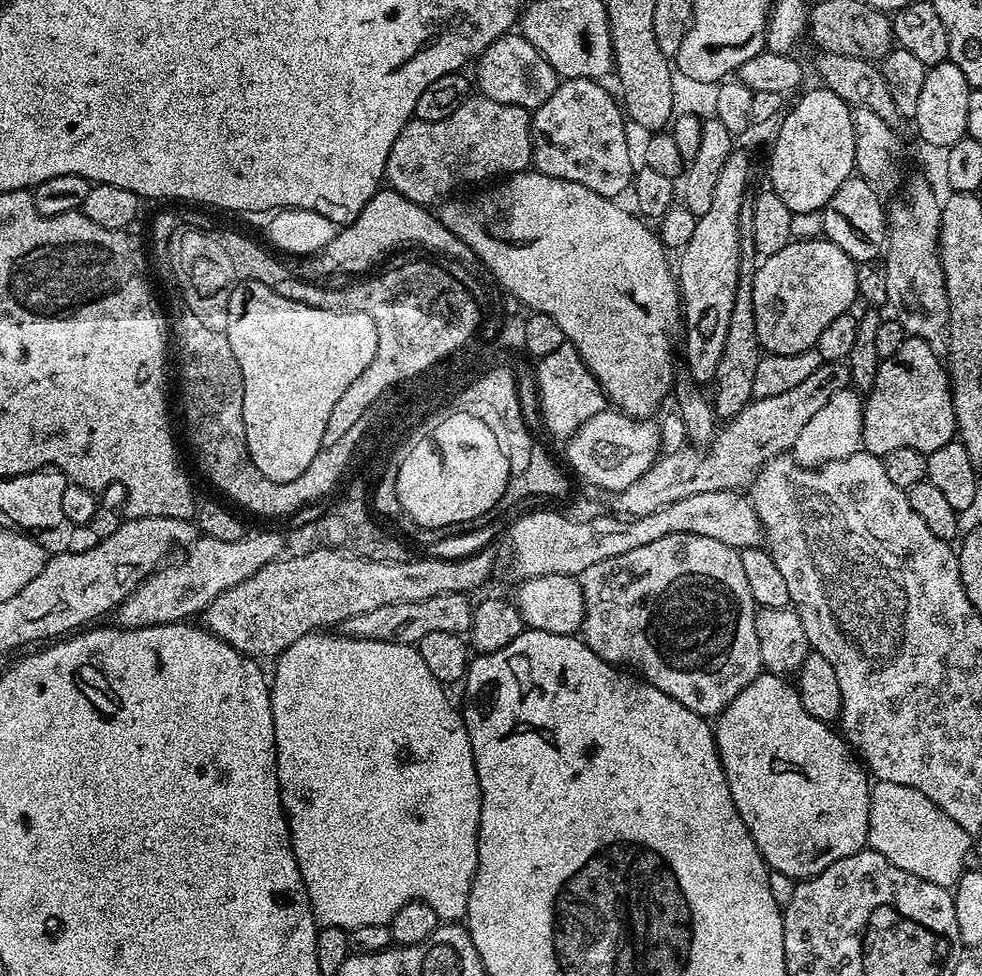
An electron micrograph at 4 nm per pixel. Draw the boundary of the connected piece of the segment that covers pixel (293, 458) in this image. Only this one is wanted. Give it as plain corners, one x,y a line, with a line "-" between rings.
245,280
230,294
226,331
230,350
234,350
234,358
238,358
238,370
242,370
242,386
244,387
242,422
246,426
246,446
250,450
250,458
254,462
254,466
258,466
258,470
262,470
262,474
266,474
268,480
273,480
279,484
288,484
291,480
297,480
300,477
302,470
306,470
306,466
310,466
310,462
314,462
314,458
324,447
326,422
330,422
330,413
334,411
334,405
337,404
338,398
342,398
342,394
346,394
347,388
350,387
350,382
358,379
370,366
370,362
374,362
374,358
380,351
378,326
374,324
369,315
356,313
338,314
336,320
332,320
330,311
320,308
320,314
318,314
318,308
314,306
306,306
302,302
290,302
290,298
282,298
282,294
278,294
273,285
263,284
257,280

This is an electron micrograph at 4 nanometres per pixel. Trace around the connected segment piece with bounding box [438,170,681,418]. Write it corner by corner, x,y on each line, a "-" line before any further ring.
529,170
527,172
516,172
513,176
509,176
507,178
501,179
499,182
493,183
491,187
492,189
489,192
480,192
477,196
472,196
469,200
456,200
457,198
448,198
443,201
439,205
438,215
440,221
442,222
442,226
446,226
446,230
450,230
450,234
455,234
456,237
462,238
462,242
466,242
466,246
470,246
470,250
474,250
474,254
478,259
486,266
486,270
490,270
490,274
492,275
493,281
497,285
501,284
502,287
505,288
506,291
509,292
510,295
513,296
516,300
521,300
522,303
528,307
528,310
532,312
541,312
542,314
546,314
550,318
554,318
554,322
558,322
558,326
562,326
562,334
564,335
565,341
569,344
573,344
573,346
578,350
578,354
582,358
582,362
588,367
589,370
594,374
594,378
598,383
600,383
600,389
605,394
605,397
609,401
612,400
617,409
623,412
626,416
634,416
637,418
648,418
653,414
652,411
655,410
656,407
659,406
660,403
664,400
664,395
671,393
674,388
674,371
672,372
672,327
677,327
678,321
681,319
681,296
680,289
677,287
677,277
674,275
673,265
670,263
668,265
668,256
669,253
666,251
663,244
660,242
659,235
655,231
652,232
647,223
635,211
629,210
627,212
626,209
620,205
620,202
616,200
608,200
602,194
594,194
594,190
586,190
586,186
578,186
578,182
566,182
562,178
550,178
546,174
542,174
541,172
537,172
535,170

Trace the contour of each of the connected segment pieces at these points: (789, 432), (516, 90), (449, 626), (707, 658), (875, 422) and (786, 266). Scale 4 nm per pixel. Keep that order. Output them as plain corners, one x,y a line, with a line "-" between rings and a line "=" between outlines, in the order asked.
824,362
814,374
810,374
810,378
786,390
786,394
774,394
761,400
753,398
739,414
725,423
728,424
725,428
723,425
717,431
703,451
695,446
685,446
677,453
664,454
653,461
650,470
646,470
638,482
615,493
615,511
624,518
645,516
670,506
670,502
690,498
690,494
747,489
760,471
760,465
776,456
791,453
794,442
798,442
798,434
802,434
802,426
818,414
819,408
830,402
833,394
838,394
838,390
849,387
849,384
847,363
=
509,34
507,36
499,36
488,49
475,61
476,80
474,76
474,84
478,87
479,95
490,98
494,102
502,102
510,106
522,106
529,110
535,110
538,106
542,106
542,102
546,102
546,98
550,98
550,94
554,94
558,77
556,71
550,66
550,62
546,62
546,58
542,58
542,54
538,54
538,50
534,50
534,46
530,46
530,42
526,42
526,38
519,34
=
438,594
438,598
422,598
422,602
394,602
390,606
378,606
378,610
366,610
366,614
354,614
354,618
346,618
338,628
343,635
362,638
363,640
381,640
395,644
411,644
416,646
420,639
434,630
443,633
461,635
467,633
472,625
473,601
465,594
=
666,534
666,538
658,538
658,542
649,542
647,546
638,546
638,550
618,554
618,558
606,558
606,562
598,562
588,567
585,572
580,573
578,581
584,599
584,643
590,646
590,650
594,650
594,654
598,654
598,658
639,674
655,688
662,690
662,694
670,694
674,702
682,702
686,710
694,710
694,714
705,718
715,718
760,675
762,654
758,650
758,634
754,630
758,605
750,594
750,582
746,582
746,574
742,571
742,558
737,549
722,542
714,542
714,538
702,538
702,534
=
905,335
902,346
880,361
872,391
864,400
864,425
862,426
863,451
883,457
890,450
918,450
930,453
946,446
956,436
956,419
952,405
952,386
948,379
945,361
922,338
=
827,238
820,240
793,239
791,244
782,246
778,254
763,257
752,278
752,302
754,322
761,349
774,356
798,354
816,347
818,334
834,322
834,318
845,315
852,303
858,300
856,291
857,261
850,259
834,242

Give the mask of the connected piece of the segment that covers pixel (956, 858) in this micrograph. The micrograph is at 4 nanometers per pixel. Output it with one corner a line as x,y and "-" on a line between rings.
876,780
871,785
872,801
870,802
870,814
868,815
868,843
867,847
871,851
882,854
898,870
906,870
926,882
934,882
934,886
952,890
960,880
962,865
964,860
964,840
966,833
954,818
947,816
926,794
914,790
910,786
898,786
894,782
882,782

